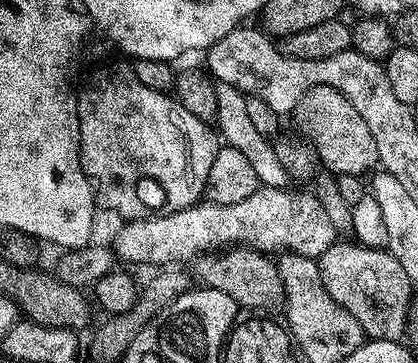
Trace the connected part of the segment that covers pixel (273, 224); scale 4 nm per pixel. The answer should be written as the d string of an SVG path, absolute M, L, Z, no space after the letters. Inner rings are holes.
M260 186L240 204L203 201L183 210L138 218L119 228L118 235L112 241L112 249L121 261L123 258L138 266L154 266L150 268L186 264L189 258L197 259L238 245L265 254L292 253L316 260L337 241L338 234L315 193L294 192L290 189Z

